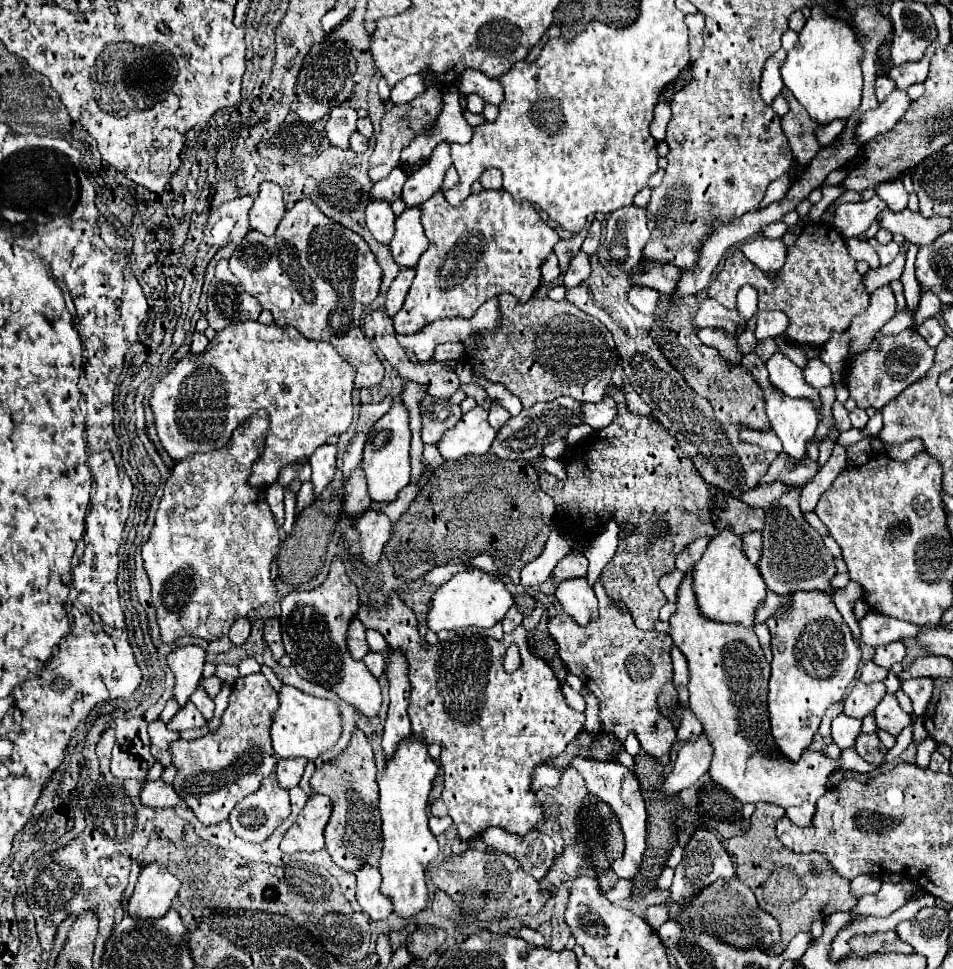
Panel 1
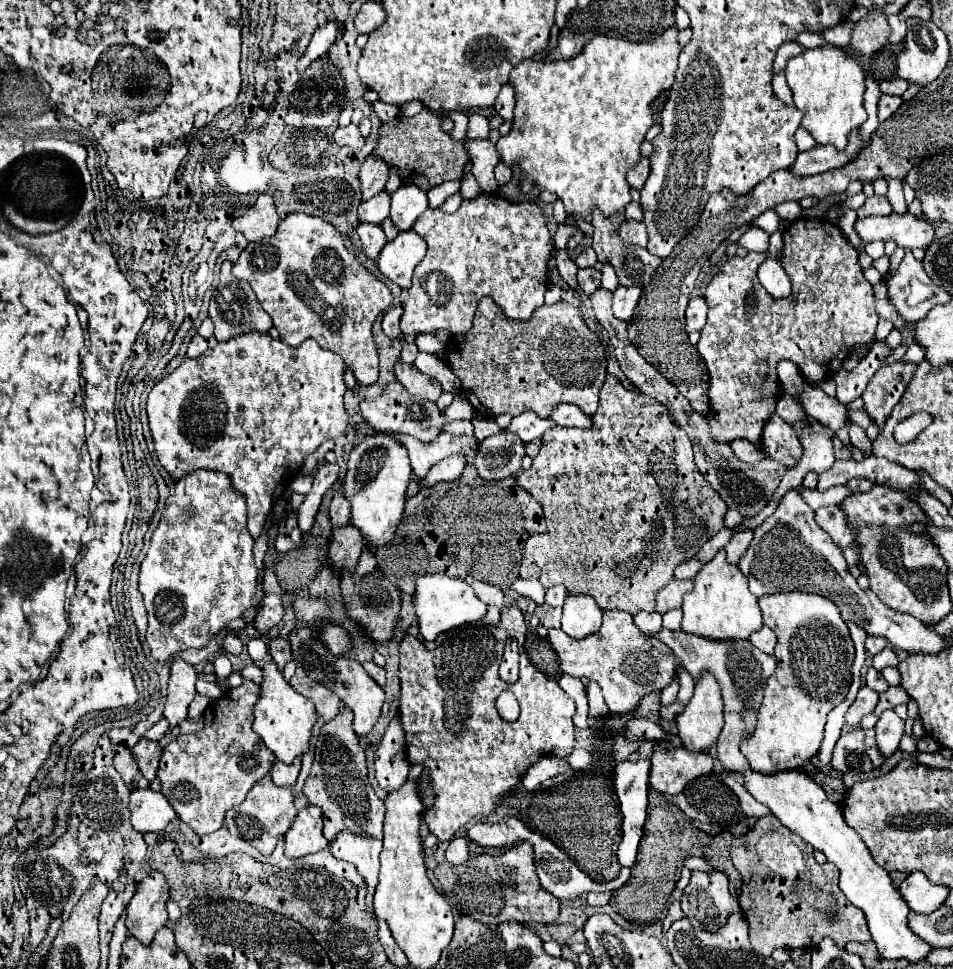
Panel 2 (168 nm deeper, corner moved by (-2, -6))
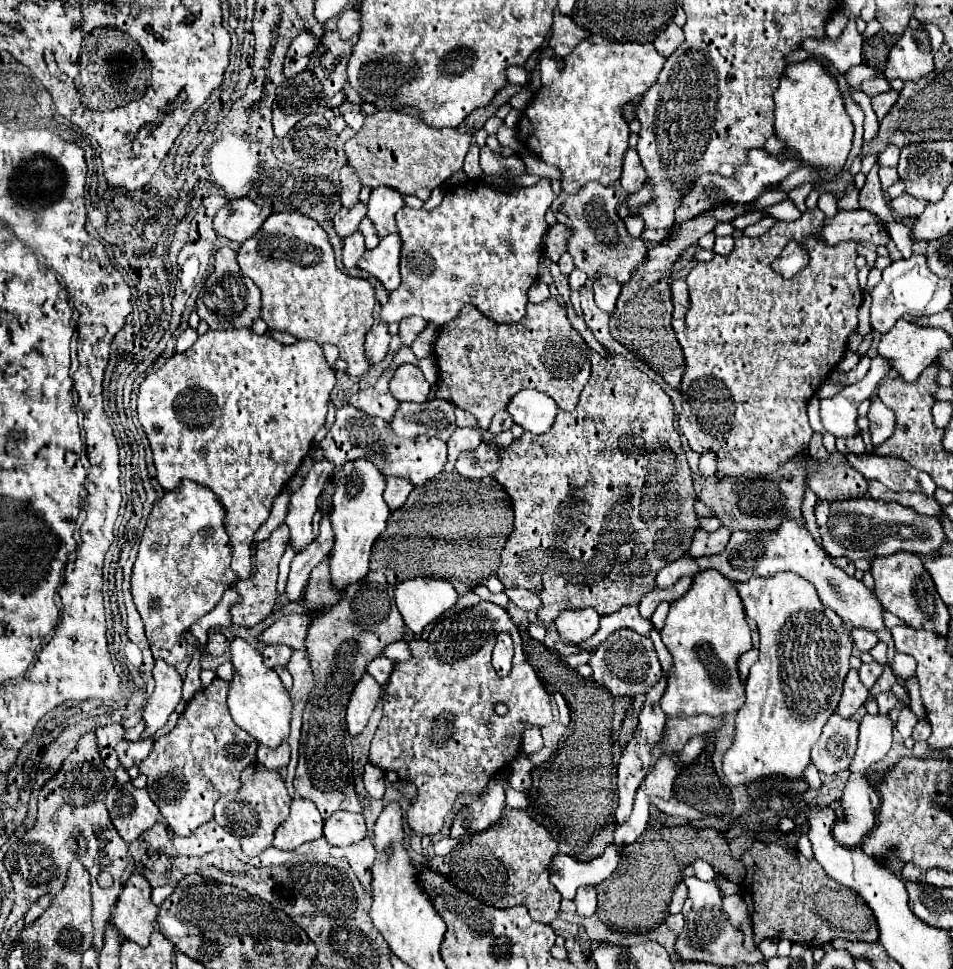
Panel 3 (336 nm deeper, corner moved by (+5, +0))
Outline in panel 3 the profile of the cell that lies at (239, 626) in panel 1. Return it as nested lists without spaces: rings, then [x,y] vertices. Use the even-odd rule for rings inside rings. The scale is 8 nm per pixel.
[[[212,633],[208,637],[208,653],[210,655],[224,655],[230,647],[230,639],[224,635],[224,633]]]

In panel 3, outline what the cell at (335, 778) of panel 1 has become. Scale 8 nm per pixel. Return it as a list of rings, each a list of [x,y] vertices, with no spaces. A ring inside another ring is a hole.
[[[370,571],[362,581],[350,583],[342,599],[320,611],[306,637],[306,651],[312,657],[316,687],[304,709],[300,739],[300,761],[294,787],[300,797],[312,801],[324,819],[336,811],[362,813],[352,777],[352,743],[346,731],[346,705],[356,681],[366,673],[366,665],[382,653],[388,643],[404,637],[404,621],[394,603],[394,587],[386,583],[382,571]]]

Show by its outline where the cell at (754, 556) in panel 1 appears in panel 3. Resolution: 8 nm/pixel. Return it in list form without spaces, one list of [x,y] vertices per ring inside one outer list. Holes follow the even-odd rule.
[[[720,527],[714,533],[708,533],[704,529],[698,529],[698,533],[694,533],[694,541],[692,541],[692,547],[690,547],[690,555],[702,557],[702,555],[720,553],[728,545],[730,535],[732,535],[732,531],[726,529],[726,527]]]

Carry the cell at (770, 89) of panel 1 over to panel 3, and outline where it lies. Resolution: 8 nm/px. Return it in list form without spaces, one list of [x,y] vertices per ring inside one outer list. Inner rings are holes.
[[[850,19],[838,39],[806,39],[802,49],[810,55],[826,57],[840,73],[862,63],[862,35],[856,29],[856,20]]]

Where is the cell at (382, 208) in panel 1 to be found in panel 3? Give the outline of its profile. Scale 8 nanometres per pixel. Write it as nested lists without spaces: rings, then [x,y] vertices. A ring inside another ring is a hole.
[[[360,231],[352,233],[350,237],[346,237],[344,243],[344,251],[342,251],[342,261],[346,267],[356,267],[356,263],[360,261],[360,257],[364,255],[366,245],[364,245],[364,235]]]

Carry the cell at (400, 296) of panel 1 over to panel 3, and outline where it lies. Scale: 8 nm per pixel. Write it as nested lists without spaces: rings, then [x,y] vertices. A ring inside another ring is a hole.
[[[378,323],[374,325],[368,333],[366,333],[366,355],[370,357],[370,363],[378,363],[386,357],[388,353],[388,343],[390,343],[390,333],[388,333],[388,325],[386,323]]]

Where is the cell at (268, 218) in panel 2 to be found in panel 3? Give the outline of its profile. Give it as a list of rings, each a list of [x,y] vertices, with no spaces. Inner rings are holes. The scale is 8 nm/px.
[[[248,197],[228,201],[228,205],[222,207],[214,217],[214,229],[218,235],[238,243],[252,237],[262,227],[262,223],[264,219],[260,217],[260,205]]]

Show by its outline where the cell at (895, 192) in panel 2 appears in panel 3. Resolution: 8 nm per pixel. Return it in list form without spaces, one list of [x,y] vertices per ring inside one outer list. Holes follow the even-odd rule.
[[[882,167],[882,169],[880,169],[880,181],[882,181],[882,189],[884,189],[884,191],[886,191],[888,187],[892,187],[892,185],[898,181],[898,173],[896,173],[896,169]]]

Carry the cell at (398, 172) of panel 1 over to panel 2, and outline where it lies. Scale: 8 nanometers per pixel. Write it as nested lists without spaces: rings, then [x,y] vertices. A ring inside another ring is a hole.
[[[381,191],[373,199],[361,203],[357,215],[359,215],[359,223],[379,225],[381,221],[385,221],[389,217],[389,193]]]

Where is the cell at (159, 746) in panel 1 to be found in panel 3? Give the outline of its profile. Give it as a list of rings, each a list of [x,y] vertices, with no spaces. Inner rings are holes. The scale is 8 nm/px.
[[[124,739],[116,745],[116,753],[120,757],[120,763],[126,767],[128,775],[132,779],[138,777],[138,765],[142,759],[148,757],[152,747],[154,747],[152,739],[138,739],[138,741],[126,741]]]

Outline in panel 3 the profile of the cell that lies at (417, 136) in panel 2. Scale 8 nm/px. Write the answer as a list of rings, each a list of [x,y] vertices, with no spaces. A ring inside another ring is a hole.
[[[378,111],[366,115],[362,129],[344,145],[348,163],[360,175],[362,185],[380,187],[388,185],[402,195],[414,195],[426,201],[434,187],[448,181],[462,169],[464,157],[470,145],[485,145],[488,133],[480,129],[474,137],[460,133],[458,129],[436,129],[422,123],[416,117],[408,117],[396,111]]]

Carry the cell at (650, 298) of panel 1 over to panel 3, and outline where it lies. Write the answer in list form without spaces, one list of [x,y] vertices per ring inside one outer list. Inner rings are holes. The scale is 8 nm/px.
[[[600,277],[594,281],[594,299],[596,299],[596,305],[606,311],[606,313],[614,313],[616,309],[616,301],[620,297],[620,291],[622,291],[622,285],[610,277]]]

